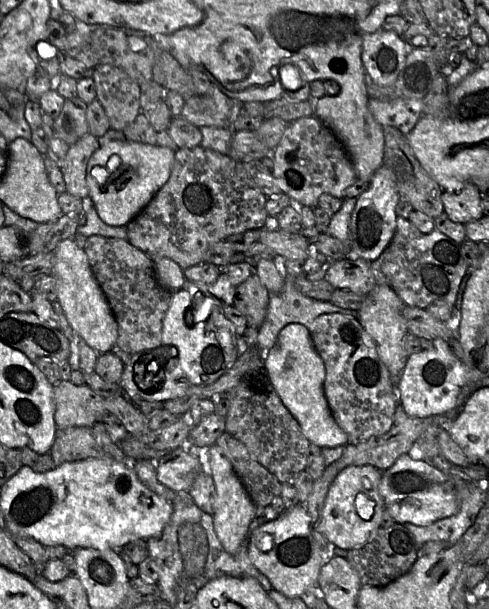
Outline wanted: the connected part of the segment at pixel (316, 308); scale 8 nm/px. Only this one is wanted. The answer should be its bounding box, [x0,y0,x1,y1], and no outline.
[257,277,356,351]

